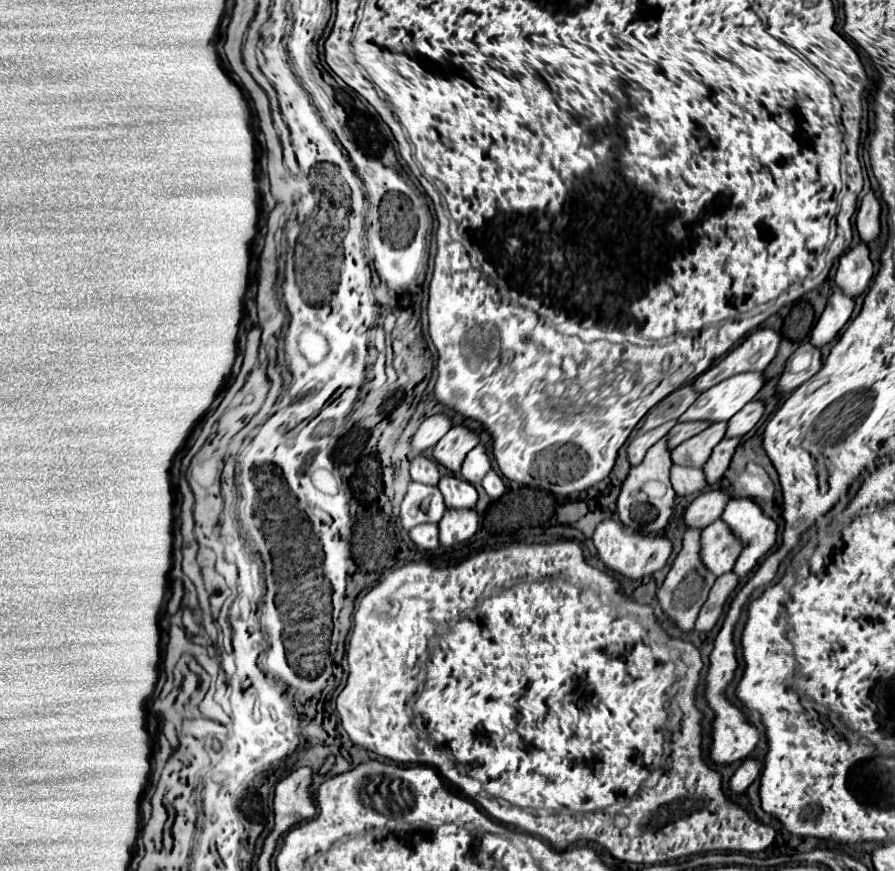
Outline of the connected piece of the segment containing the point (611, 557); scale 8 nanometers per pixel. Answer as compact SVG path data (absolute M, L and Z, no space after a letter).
M604 519L592 535L594 547L598 551L600 561L612 569L614 573L618 573L620 577L632 579L632 581L640 581L646 575L652 575L654 571L662 569L666 565L666 559L672 553L672 543L666 537L648 537L648 535L638 535L638 533L630 533L624 529L622 523L612 521L612 519Z

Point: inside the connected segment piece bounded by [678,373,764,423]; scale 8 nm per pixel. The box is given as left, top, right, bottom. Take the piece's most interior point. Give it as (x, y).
(727, 398)

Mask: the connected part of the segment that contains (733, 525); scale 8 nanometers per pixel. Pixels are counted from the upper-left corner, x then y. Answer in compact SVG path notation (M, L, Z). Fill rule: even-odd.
M730 499L720 519L742 541L742 551L734 563L732 573L744 581L758 559L772 549L778 525L766 517L752 499Z

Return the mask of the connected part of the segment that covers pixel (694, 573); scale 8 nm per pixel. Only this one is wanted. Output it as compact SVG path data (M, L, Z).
M688 529L686 533L684 533L684 541L682 541L682 549L680 549L680 553L676 555L676 559L674 559L674 563L672 563L672 567L670 567L670 571L668 571L668 575L666 575L666 579L664 579L664 583L662 583L662 587L658 589L658 593L656 593L656 597L658 597L658 603L660 603L660 609L664 611L664 615L682 631L682 633L688 633L688 631L692 631L692 627L694 627L694 621L696 621L696 617L698 617L698 611L700 611L700 607L704 605L704 601L706 601L706 597L708 597L708 591L710 591L710 587L714 585L714 581L716 581L716 577L712 577L712 573L702 565L702 561L700 561L700 555L698 555L698 551L700 551L700 531L698 529Z

